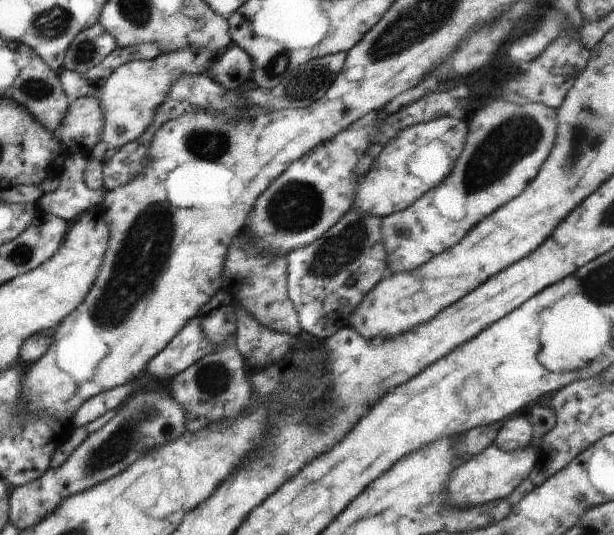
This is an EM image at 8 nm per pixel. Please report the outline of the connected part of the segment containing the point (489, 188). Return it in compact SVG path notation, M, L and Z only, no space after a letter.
M500 97L498 101L489 102L484 105L482 109L474 113L470 113L466 117L469 122L467 128L467 138L464 144L462 153L455 161L454 169L450 170L450 173L437 185L426 192L420 199L417 199L408 208L402 211L384 216L381 223L382 243L386 250L386 263L387 271L386 275L392 275L397 273L404 273L412 271L424 265L432 257L437 256L439 253L445 252L447 249L453 248L465 235L468 233L477 223L480 223L481 219L488 217L491 213L494 213L499 207L502 207L505 203L508 203L511 199L518 197L528 186L529 183L538 175L541 165L546 161L546 158L550 155L552 148L555 144L556 132L558 127L557 110L553 107L544 105L544 103L528 102L524 105L518 105L509 101L506 101Z

